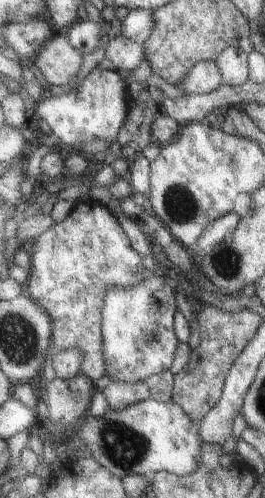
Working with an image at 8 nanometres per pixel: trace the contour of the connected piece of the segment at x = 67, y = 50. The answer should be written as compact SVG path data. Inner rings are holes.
M59 31L57 36L46 47L41 48L38 57L33 61L42 71L45 79L55 90L65 90L66 85L76 81L84 53L65 35Z

